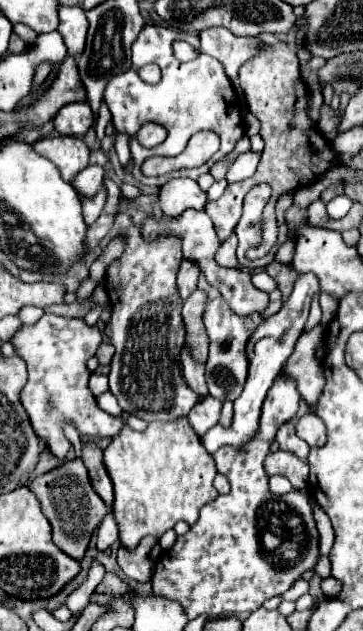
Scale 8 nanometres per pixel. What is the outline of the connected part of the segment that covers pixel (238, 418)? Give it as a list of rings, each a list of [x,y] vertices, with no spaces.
[[[314,273],[298,275],[294,291],[292,291],[290,299],[284,301],[282,309],[276,315],[272,315],[266,321],[262,321],[254,329],[252,337],[248,339],[248,359],[250,359],[248,381],[244,385],[242,395],[234,401],[234,423],[228,429],[216,425],[202,437],[202,443],[204,443],[208,453],[214,453],[224,443],[234,443],[234,445],[240,447],[242,443],[246,443],[246,439],[250,439],[250,435],[254,435],[254,431],[258,431],[258,415],[262,411],[262,403],[266,399],[266,393],[272,387],[274,379],[280,375],[286,359],[292,355],[294,345],[296,345],[298,337],[304,331],[304,323],[306,323],[310,313],[312,297],[316,297],[318,293],[320,293],[320,281],[318,281],[318,277]]]

